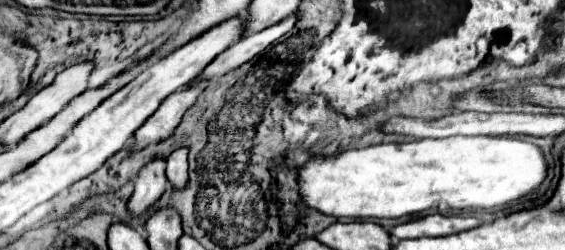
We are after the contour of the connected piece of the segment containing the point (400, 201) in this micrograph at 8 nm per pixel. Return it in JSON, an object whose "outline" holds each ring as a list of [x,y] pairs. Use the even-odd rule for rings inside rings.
{"outline":[[[444,137],[444,139],[418,139],[410,143],[382,143],[364,149],[344,151],[334,157],[314,157],[300,169],[300,195],[304,203],[326,215],[336,217],[404,217],[426,209],[434,209],[440,203],[452,209],[492,209],[504,207],[516,199],[528,197],[546,181],[548,163],[538,145],[514,137]]]}

